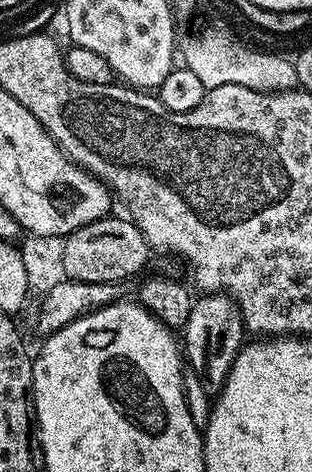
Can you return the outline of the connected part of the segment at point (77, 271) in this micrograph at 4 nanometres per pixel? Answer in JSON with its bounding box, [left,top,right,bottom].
[63,215,150,283]

